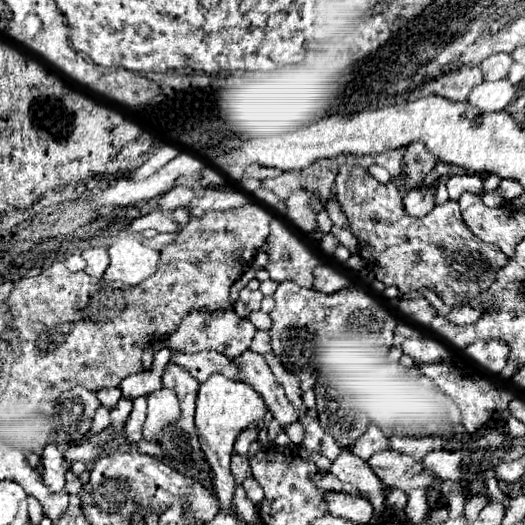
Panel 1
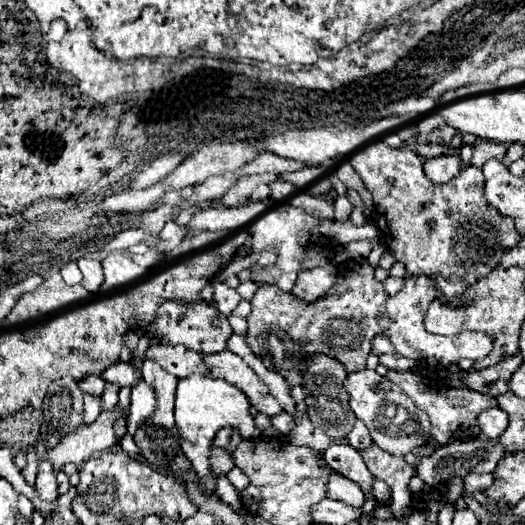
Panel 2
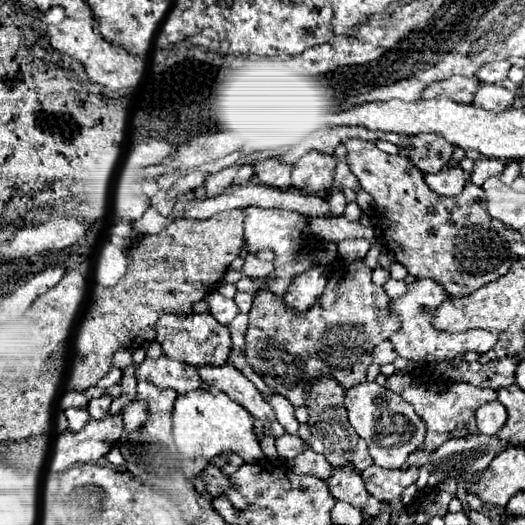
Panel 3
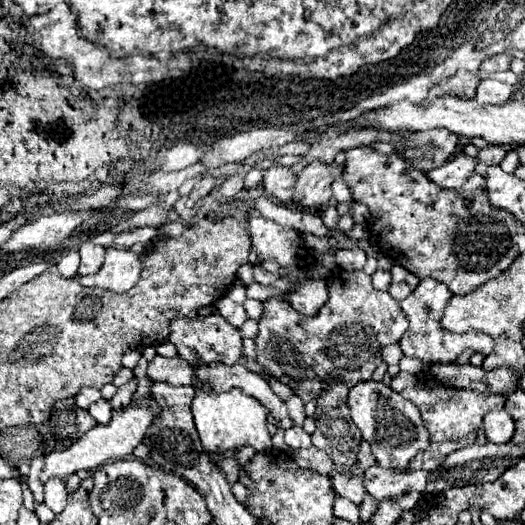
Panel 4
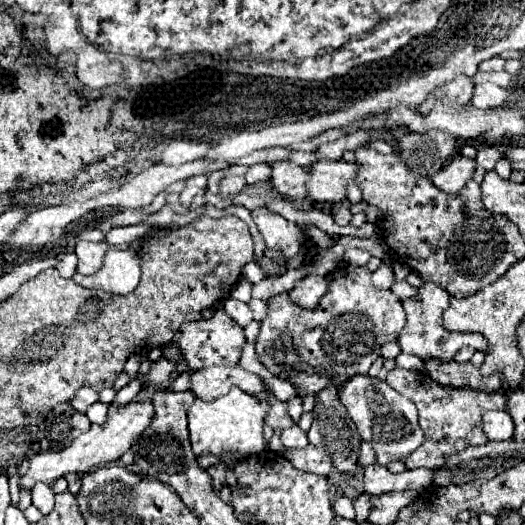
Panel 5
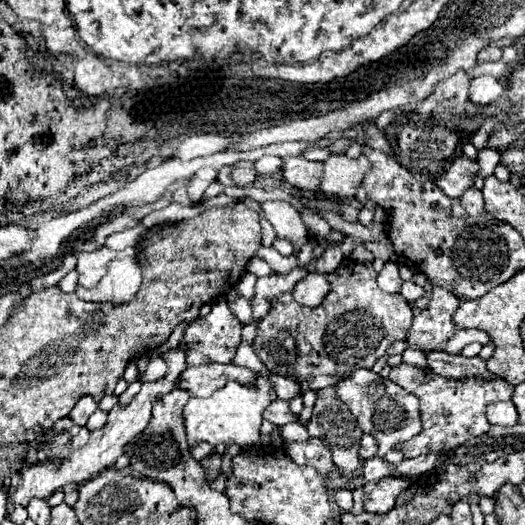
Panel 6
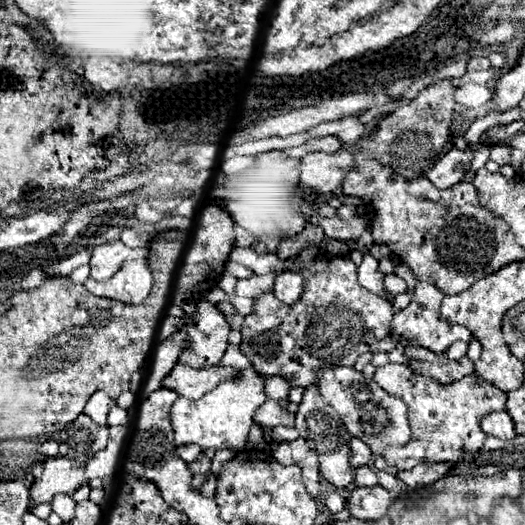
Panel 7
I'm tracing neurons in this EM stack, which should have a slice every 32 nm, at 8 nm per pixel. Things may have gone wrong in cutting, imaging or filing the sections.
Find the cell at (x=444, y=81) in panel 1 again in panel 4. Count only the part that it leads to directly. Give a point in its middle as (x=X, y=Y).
(x=465, y=84)

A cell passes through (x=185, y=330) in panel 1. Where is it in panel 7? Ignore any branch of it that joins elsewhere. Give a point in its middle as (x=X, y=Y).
(x=210, y=336)

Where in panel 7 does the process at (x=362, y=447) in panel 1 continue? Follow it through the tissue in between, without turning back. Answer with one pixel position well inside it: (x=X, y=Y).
(x=361, y=454)

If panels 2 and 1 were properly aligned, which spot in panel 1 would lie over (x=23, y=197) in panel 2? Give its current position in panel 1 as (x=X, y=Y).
(x=34, y=184)

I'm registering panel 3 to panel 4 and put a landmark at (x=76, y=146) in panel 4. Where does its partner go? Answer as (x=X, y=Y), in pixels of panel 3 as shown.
(x=83, y=144)

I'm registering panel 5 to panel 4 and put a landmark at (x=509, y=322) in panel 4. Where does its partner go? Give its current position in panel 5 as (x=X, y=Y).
(x=507, y=325)

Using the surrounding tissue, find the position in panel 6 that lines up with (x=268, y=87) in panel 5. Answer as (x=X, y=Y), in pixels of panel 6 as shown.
(x=272, y=88)

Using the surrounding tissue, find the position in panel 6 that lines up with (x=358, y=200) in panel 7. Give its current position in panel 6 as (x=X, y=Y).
(x=378, y=205)

